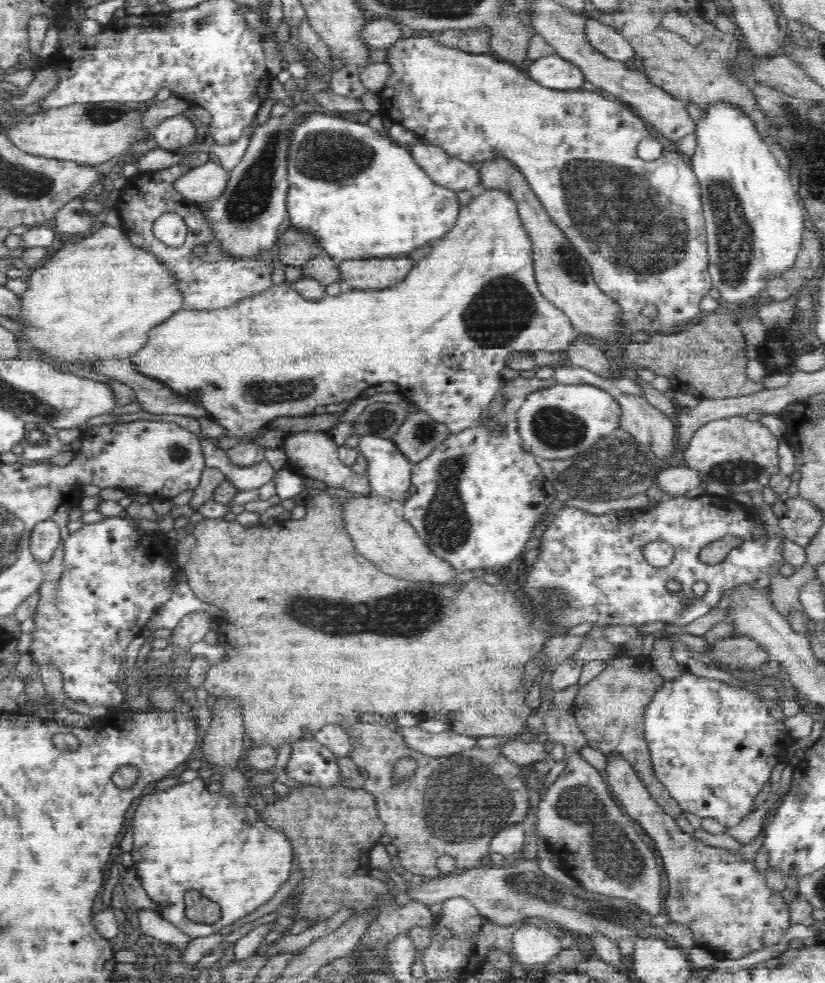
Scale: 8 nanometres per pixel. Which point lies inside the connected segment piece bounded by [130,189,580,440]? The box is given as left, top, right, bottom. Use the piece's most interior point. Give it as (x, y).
(442, 334)

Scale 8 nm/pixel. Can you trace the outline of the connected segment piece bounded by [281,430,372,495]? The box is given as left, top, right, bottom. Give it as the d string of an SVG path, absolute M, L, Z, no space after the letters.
M322 430L298 431L290 433L283 439L282 450L287 456L286 467L295 474L301 475L310 480L322 480L327 486L334 488L344 488L352 493L360 495L368 494L372 491L367 476L358 476L350 465L346 465L339 459L338 445L330 437L328 432Z

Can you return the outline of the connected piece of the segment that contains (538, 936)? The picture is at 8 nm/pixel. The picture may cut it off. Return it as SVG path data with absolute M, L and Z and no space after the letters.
M524 924L514 934L516 960L526 967L537 966L550 962L558 956L564 947L561 940L556 940L552 934L534 924Z

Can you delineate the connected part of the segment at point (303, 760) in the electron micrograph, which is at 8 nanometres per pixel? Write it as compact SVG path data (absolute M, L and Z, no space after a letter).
M311 736L292 744L284 771L288 778L316 788L340 786L342 780L335 754Z

